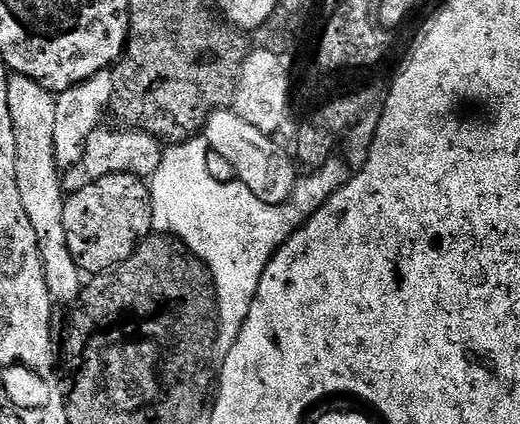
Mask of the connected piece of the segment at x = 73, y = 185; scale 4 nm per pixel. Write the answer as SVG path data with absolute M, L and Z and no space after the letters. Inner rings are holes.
M97 127L90 131L78 163L63 170L62 184L65 194L82 191L82 187L90 187L90 183L106 179L106 175L129 173L141 179L151 179L154 171L158 171L158 163L162 159L165 146L157 137L137 129L111 128Z

